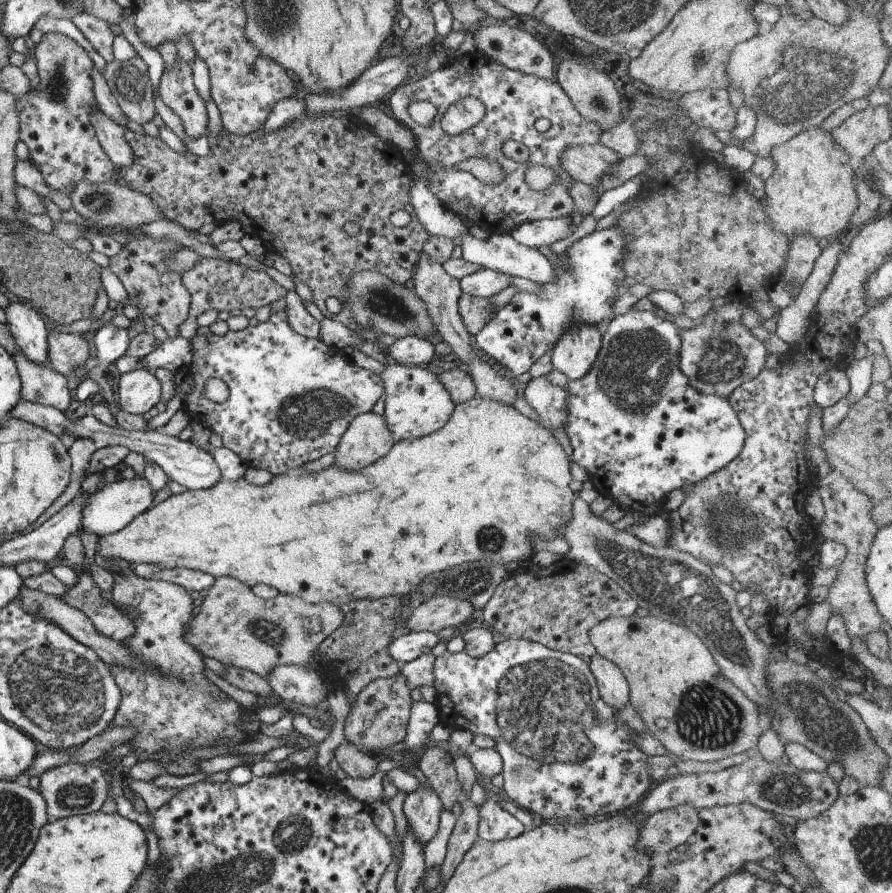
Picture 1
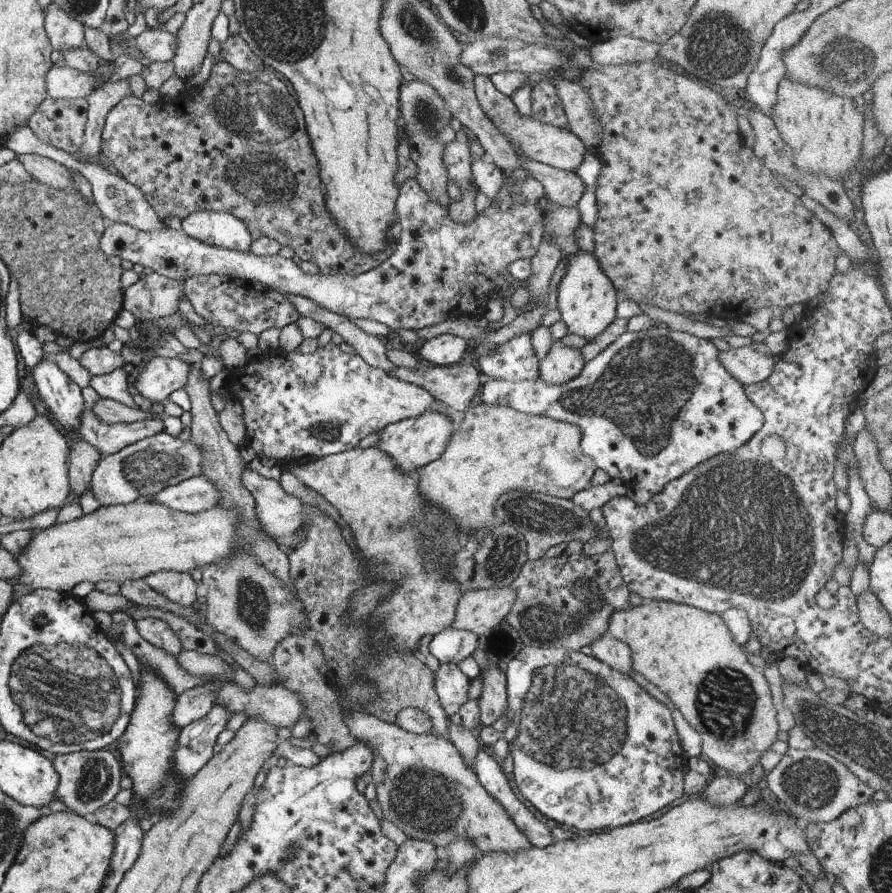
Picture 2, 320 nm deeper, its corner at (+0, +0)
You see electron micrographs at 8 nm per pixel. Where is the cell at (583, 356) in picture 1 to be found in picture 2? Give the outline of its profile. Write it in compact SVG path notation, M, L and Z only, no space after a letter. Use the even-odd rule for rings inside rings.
M577 251L564 257L565 274L557 286L557 309L567 334L592 342L615 319L615 290L602 272L597 260L589 252Z

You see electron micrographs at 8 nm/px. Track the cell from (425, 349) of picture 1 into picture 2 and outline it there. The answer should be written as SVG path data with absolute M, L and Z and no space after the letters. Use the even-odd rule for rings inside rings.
M441 334L421 344L416 355L420 360L426 360L431 365L448 366L459 362L465 348L466 343L463 338L451 334Z

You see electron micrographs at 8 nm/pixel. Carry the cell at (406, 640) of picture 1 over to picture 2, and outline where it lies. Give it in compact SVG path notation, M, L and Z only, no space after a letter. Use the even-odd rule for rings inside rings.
M444 629L431 638L427 645L429 653L439 663L457 663L477 648L477 637L473 632Z

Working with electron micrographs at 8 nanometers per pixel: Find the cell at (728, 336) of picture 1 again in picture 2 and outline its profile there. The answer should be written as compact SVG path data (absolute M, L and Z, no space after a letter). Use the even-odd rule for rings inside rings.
M742 347L718 351L717 360L729 376L735 378L741 386L748 386L765 380L771 374L776 358Z

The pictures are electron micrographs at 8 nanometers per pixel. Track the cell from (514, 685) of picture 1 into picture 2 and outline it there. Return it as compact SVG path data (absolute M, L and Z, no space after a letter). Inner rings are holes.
M524 645L523 649L519 650L507 664L504 676L506 700L503 716L508 718L509 723L503 731L503 740L507 742L513 759L513 782L521 796L547 818L581 832L613 829L647 818L683 795L682 781L685 772L689 771L688 757L677 740L677 732L670 712L661 702L657 702L653 696L649 696L643 688L633 682L628 675L619 674L619 670L611 670L609 666L599 662L593 656L585 656L578 651Z

